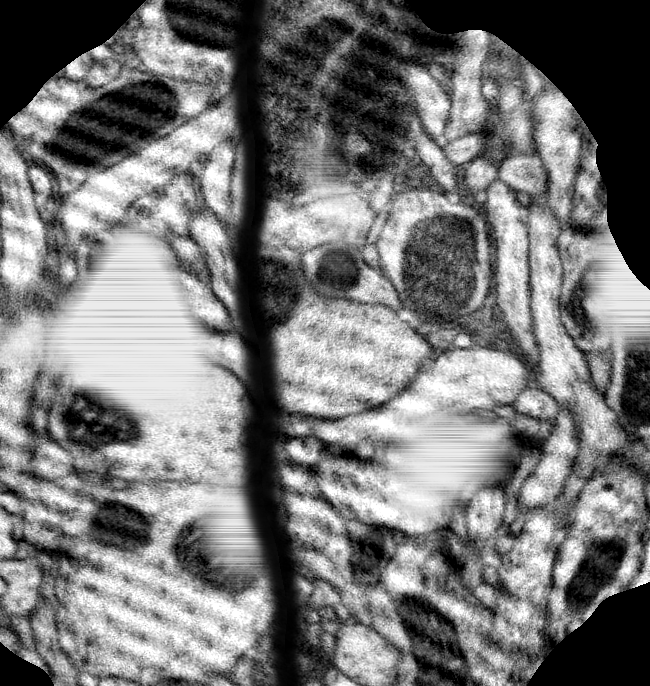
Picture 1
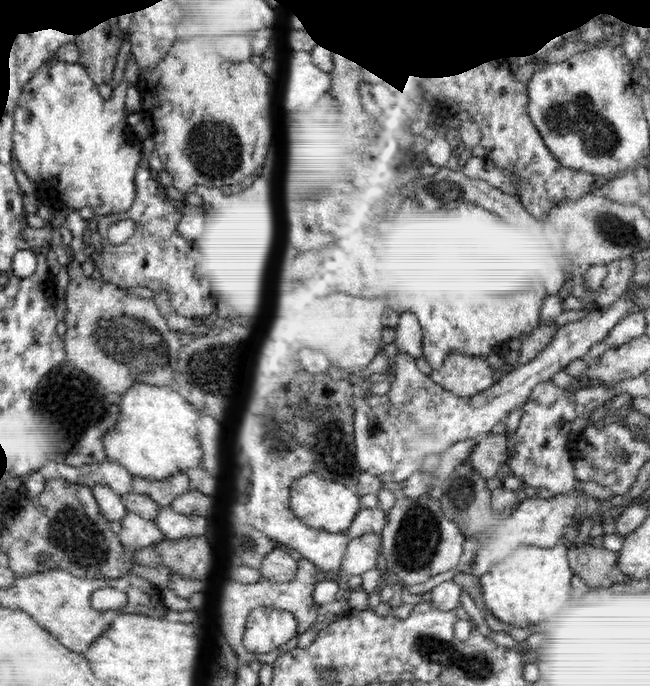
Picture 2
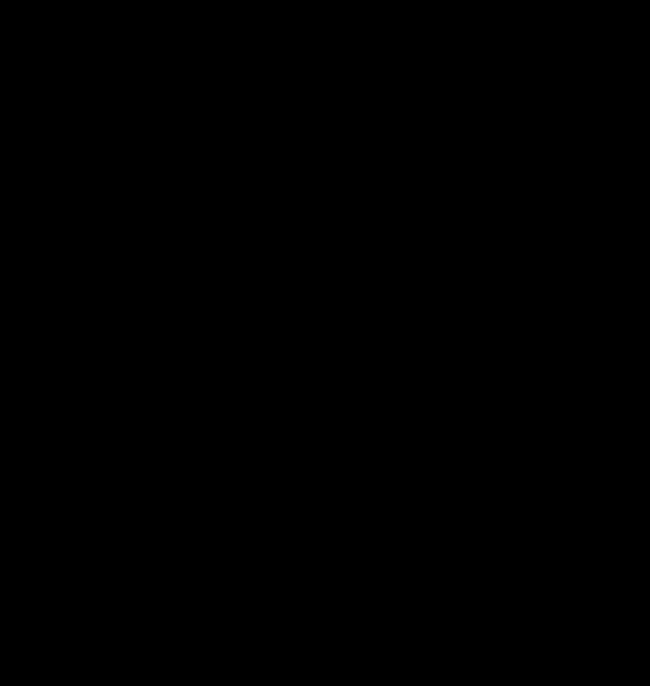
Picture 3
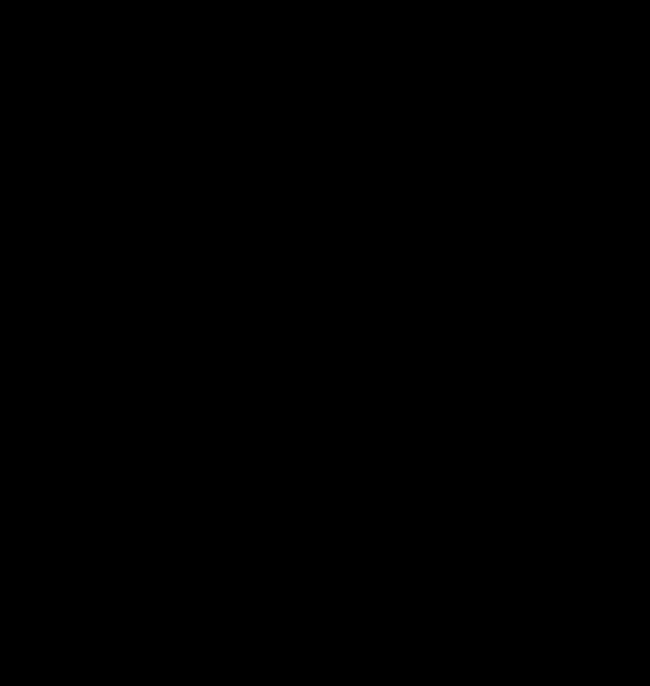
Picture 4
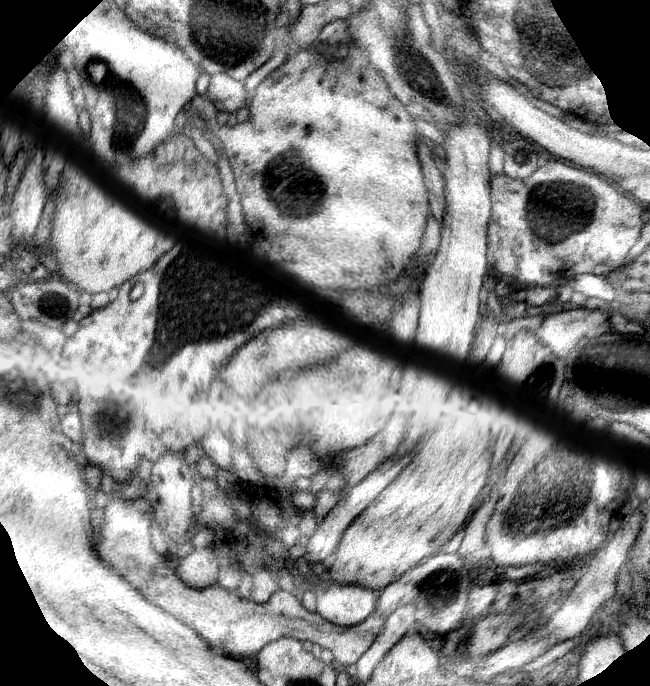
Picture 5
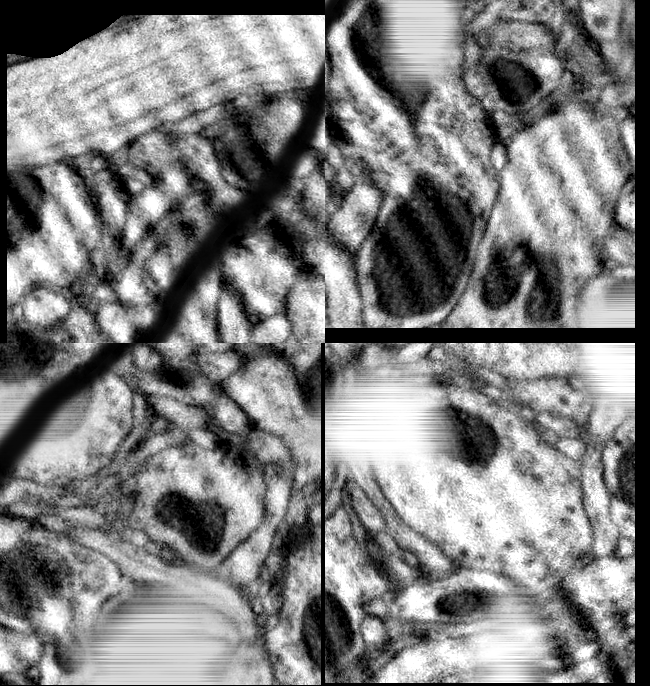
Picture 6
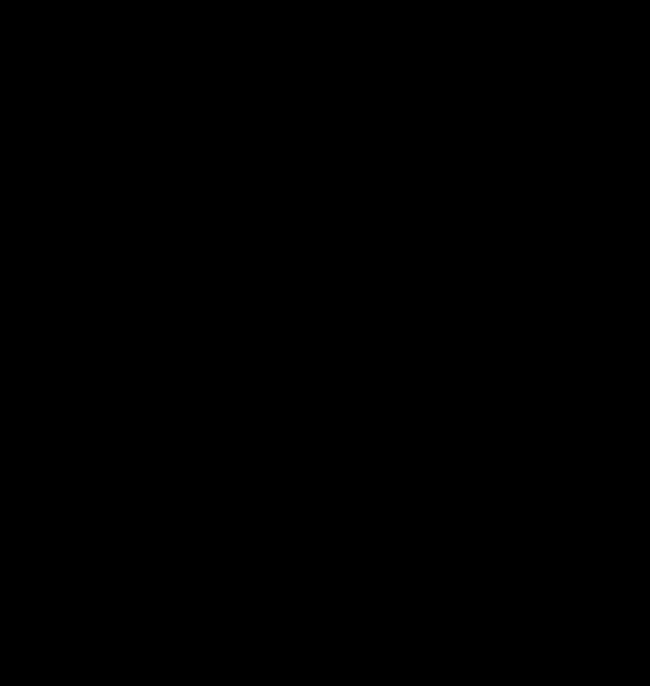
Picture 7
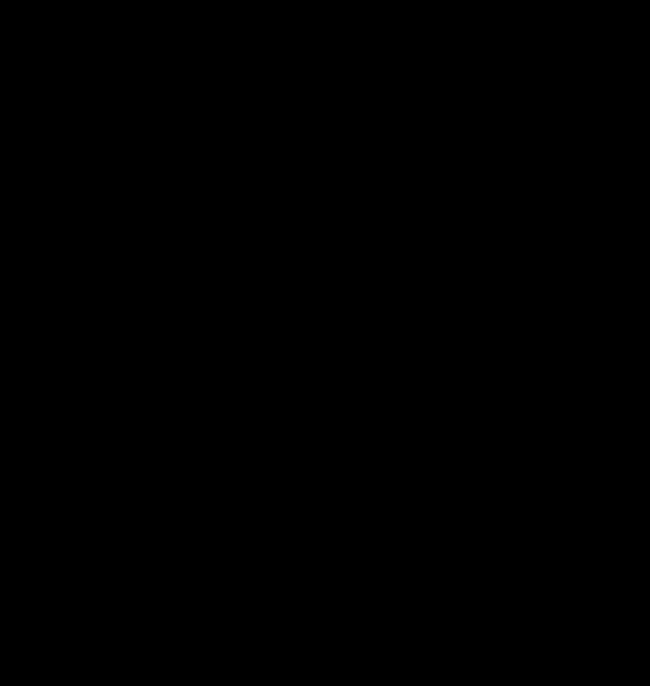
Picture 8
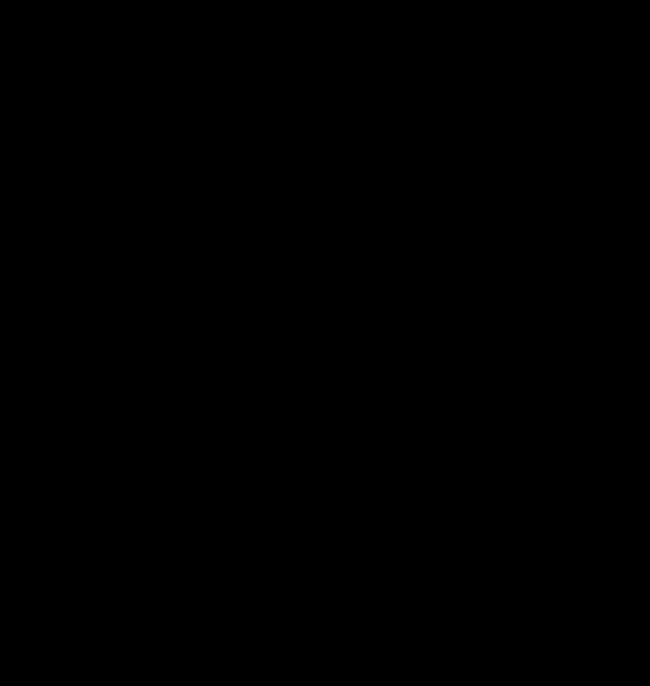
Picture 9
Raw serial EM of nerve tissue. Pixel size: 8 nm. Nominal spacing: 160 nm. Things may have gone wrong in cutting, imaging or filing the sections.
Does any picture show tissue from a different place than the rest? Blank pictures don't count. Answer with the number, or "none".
2

